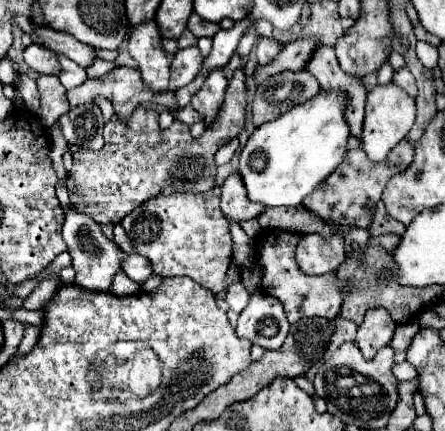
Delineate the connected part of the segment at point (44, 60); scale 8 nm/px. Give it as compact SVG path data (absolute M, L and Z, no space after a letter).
M31 44L25 48L25 62L31 66L31 70L39 72L39 74L59 74L61 72L61 64L57 60L57 56L47 50L41 48L37 44Z

